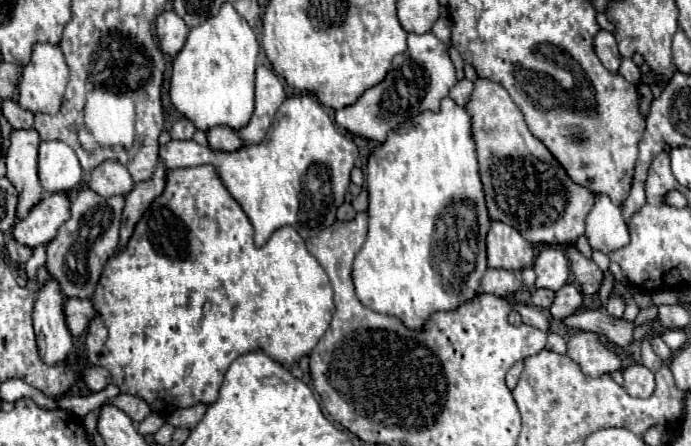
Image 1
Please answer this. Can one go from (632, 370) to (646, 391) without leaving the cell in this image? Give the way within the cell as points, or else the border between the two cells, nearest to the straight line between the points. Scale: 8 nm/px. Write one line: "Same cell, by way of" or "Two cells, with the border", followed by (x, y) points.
Same cell, by way of (649, 377)

